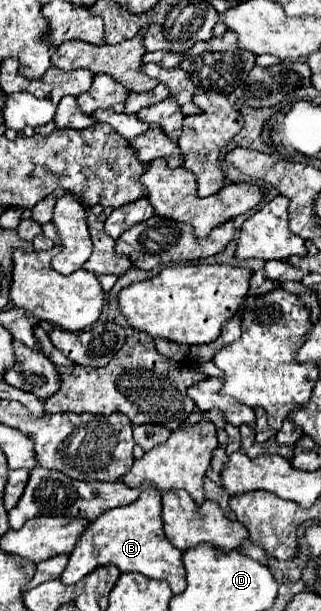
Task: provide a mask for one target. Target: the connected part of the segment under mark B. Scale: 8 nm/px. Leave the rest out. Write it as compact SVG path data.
M148 488L140 498L128 506L114 508L104 512L104 516L90 522L88 530L78 540L76 548L70 554L68 568L60 580L64 584L74 584L98 566L114 564L120 572L140 572L148 578L166 580L174 594L184 592L186 588L186 570L182 564L182 552L172 546L164 534L162 526L162 496L158 490Z

